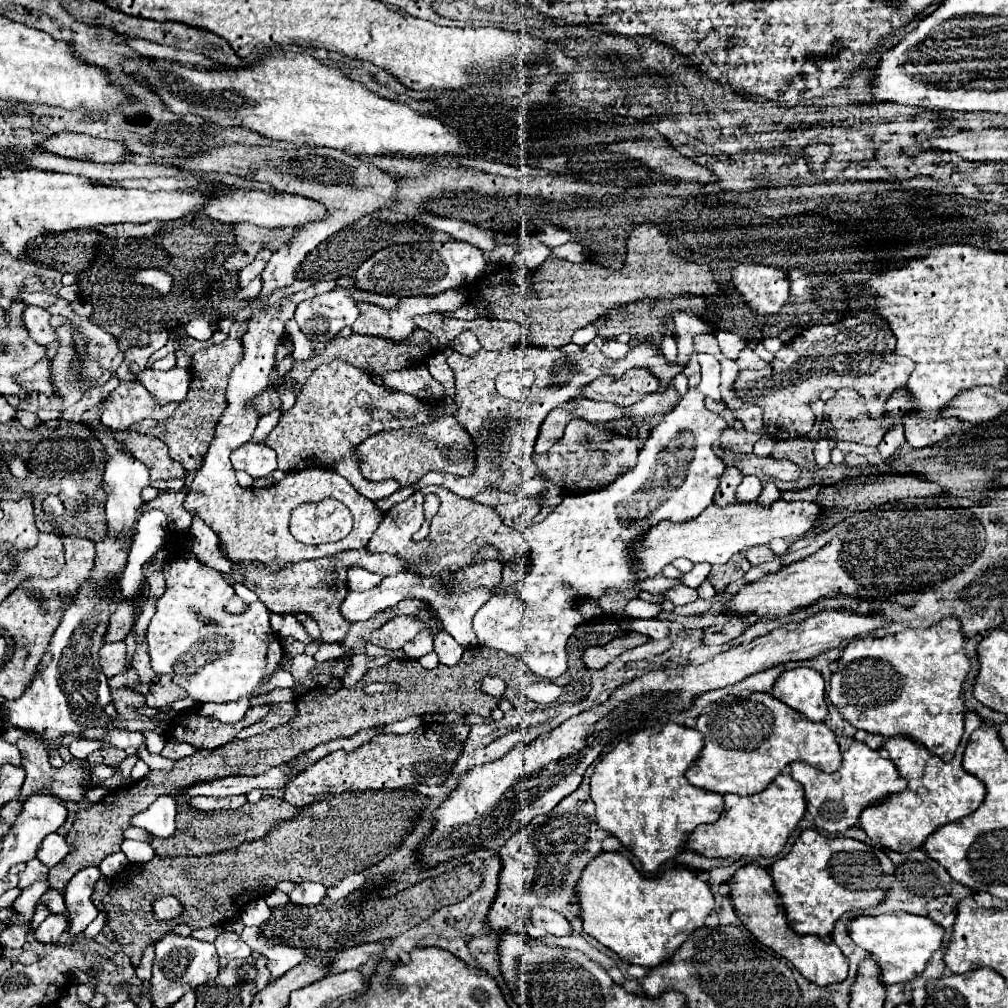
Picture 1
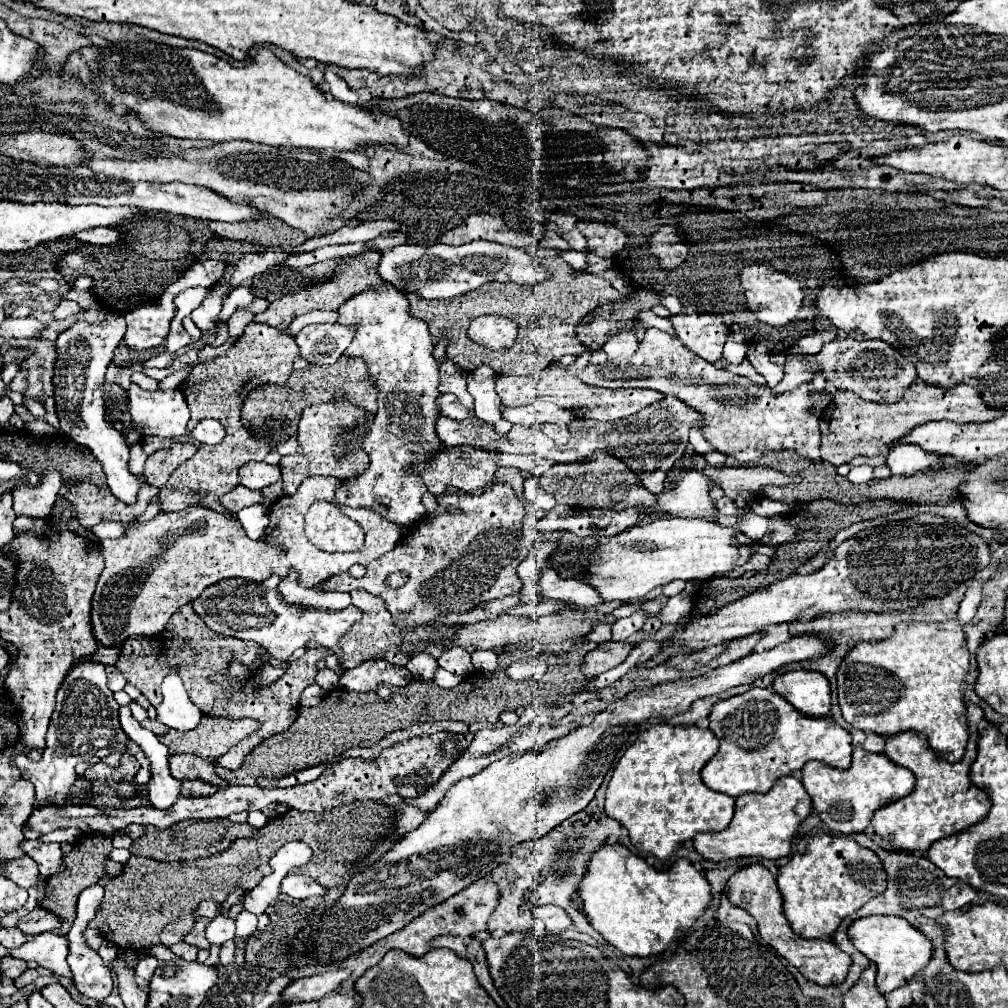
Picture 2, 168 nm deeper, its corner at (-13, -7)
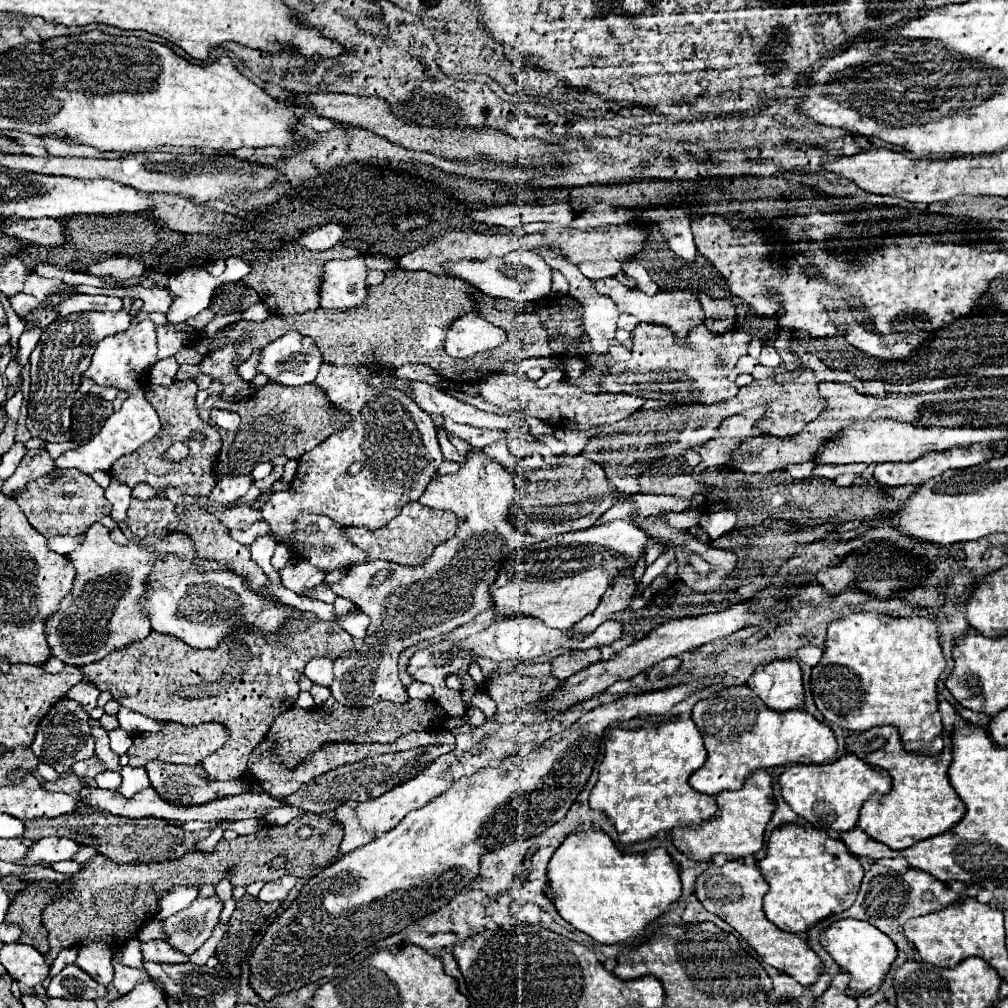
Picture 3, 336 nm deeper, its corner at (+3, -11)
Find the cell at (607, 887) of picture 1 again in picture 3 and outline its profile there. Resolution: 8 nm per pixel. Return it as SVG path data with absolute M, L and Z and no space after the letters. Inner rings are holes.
M576 830L552 854L548 862L548 880L558 914L576 930L588 934L600 944L622 944L636 940L658 916L666 914L682 896L682 882L676 864L664 848L646 854L622 854L602 830Z

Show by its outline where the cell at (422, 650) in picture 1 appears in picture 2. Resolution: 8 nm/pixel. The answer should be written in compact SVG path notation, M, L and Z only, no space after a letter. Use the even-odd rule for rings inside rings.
M416 654L410 662L408 662L408 666L406 666L418 680L432 680L434 678L434 674L436 674L436 668L438 668L438 664L436 664L436 658L432 658L430 654Z

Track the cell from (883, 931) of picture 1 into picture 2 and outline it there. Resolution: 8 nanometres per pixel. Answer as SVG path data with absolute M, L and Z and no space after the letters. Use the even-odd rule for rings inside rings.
M868 916L858 918L848 926L850 942L878 968L876 986L882 994L888 994L914 978L916 972L924 970L932 956L932 944L922 932L912 928L904 918L898 916Z

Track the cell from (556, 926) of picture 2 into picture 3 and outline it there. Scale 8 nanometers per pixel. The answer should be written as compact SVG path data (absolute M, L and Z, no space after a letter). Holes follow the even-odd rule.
M512 902L512 916L516 916L518 920L530 922L530 924L538 924L540 922L540 908L534 904L520 904L520 902Z

